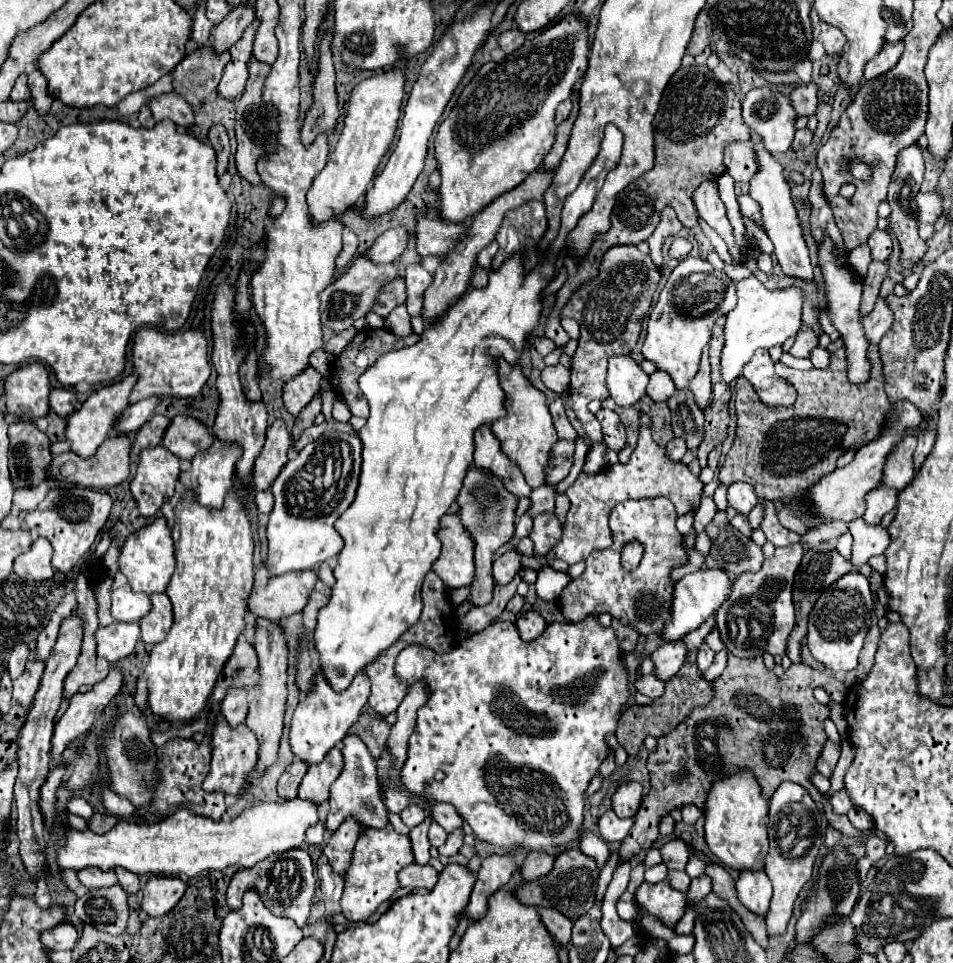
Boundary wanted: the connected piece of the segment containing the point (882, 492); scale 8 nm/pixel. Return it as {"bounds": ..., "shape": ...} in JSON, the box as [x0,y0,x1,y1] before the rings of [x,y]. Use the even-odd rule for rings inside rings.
{"bounds":[863,485,897,525],"shape":[[[881,485],[881,487],[873,489],[867,495],[867,511],[863,515],[865,523],[867,525],[879,525],[883,515],[893,511],[895,505],[897,505],[897,493],[895,493],[895,489],[887,487],[887,485]]]}

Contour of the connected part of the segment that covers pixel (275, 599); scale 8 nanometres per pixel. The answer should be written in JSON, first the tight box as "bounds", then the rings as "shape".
{"bounds":[249,569,319,621],"shape":[[[303,569],[301,573],[283,573],[281,577],[271,577],[265,587],[251,591],[249,611],[257,617],[271,619],[271,621],[279,621],[287,615],[299,613],[307,605],[309,593],[313,591],[313,585],[317,583],[317,579],[319,579],[319,575],[315,569]]]}

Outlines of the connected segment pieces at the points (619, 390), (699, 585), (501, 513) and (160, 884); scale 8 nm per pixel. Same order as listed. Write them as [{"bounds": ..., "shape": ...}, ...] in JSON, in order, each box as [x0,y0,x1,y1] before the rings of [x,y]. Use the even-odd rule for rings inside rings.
[{"bounds":[607,355,649,407],"shape":[[[631,355],[611,357],[607,371],[607,389],[619,407],[635,405],[647,389],[649,375]]]},{"bounds":[659,569,731,643],"shape":[[[699,569],[695,573],[685,575],[683,579],[679,579],[675,583],[673,599],[671,599],[671,619],[665,623],[665,627],[659,633],[659,637],[665,643],[673,643],[673,641],[683,639],[687,633],[697,629],[701,623],[705,623],[705,619],[711,613],[715,613],[719,609],[719,605],[729,595],[729,589],[731,589],[731,579],[721,569],[705,569],[705,571]]]},{"bounds":[457,469,517,605],"shape":[[[469,469],[463,487],[457,495],[457,503],[461,507],[459,519],[461,523],[469,529],[471,537],[475,539],[475,583],[471,585],[471,603],[473,605],[487,605],[493,599],[493,577],[491,577],[491,563],[493,563],[493,551],[505,545],[513,533],[515,533],[515,507],[517,507],[517,497],[507,493],[503,485],[487,471],[479,469]]]},{"bounds":[141,877,187,917],"shape":[[[151,877],[141,889],[141,909],[149,917],[161,917],[179,903],[185,891],[187,883],[179,877]]]}]

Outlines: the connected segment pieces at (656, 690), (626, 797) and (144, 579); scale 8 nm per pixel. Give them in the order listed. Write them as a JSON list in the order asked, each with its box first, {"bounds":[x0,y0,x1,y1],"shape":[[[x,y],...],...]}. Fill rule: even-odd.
[{"bounds":[635,675,665,699],"shape":[[[643,675],[641,679],[635,681],[635,689],[641,693],[641,695],[647,695],[651,699],[657,699],[661,697],[661,693],[665,691],[665,683],[663,681],[657,681],[655,675]]]},{"bounds":[613,783,643,819],"shape":[[[625,783],[617,789],[617,793],[613,795],[613,811],[617,813],[617,817],[627,819],[627,817],[635,817],[635,813],[639,811],[643,801],[643,791],[639,783]]]},{"bounds":[119,517,175,595],"shape":[[[165,517],[155,519],[147,527],[131,533],[127,541],[121,547],[119,555],[119,571],[127,577],[129,585],[137,593],[153,595],[153,593],[163,593],[171,575],[175,569],[175,557],[173,557],[173,539],[171,539],[171,529]]]}]

